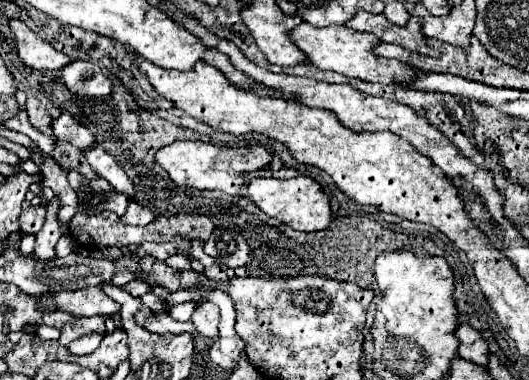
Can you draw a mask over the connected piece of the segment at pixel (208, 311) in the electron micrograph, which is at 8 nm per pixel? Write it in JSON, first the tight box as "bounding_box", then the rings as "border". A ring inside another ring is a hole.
{"bounding_box":[191,304,219,342],"border":[[[199,304],[191,314],[193,326],[201,336],[207,336],[211,342],[217,340],[217,324],[219,324],[219,308],[215,304]]]}

